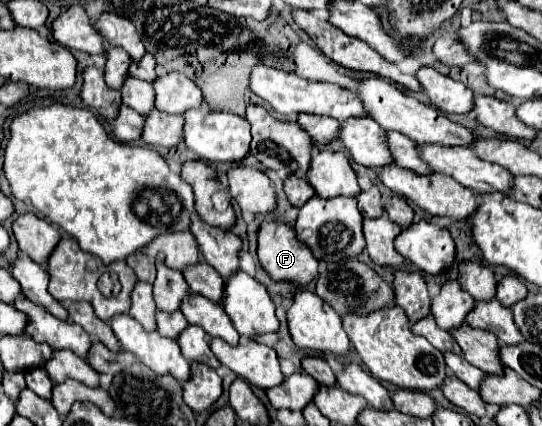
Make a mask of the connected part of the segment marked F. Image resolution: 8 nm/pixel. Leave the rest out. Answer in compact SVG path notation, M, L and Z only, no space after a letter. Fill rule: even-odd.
M267 221L259 229L259 249L257 249L261 267L269 273L273 281L289 281L297 285L309 285L317 279L317 259L311 255L307 245L303 245L299 239L295 239L293 227L279 223L279 221Z

